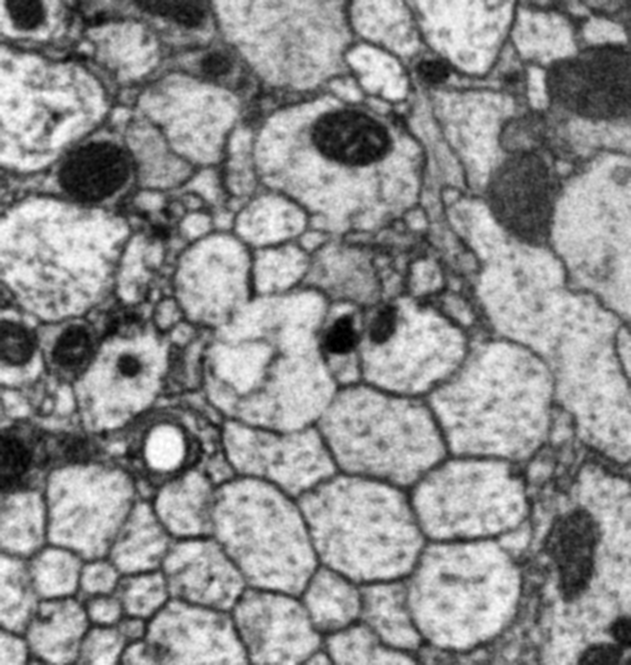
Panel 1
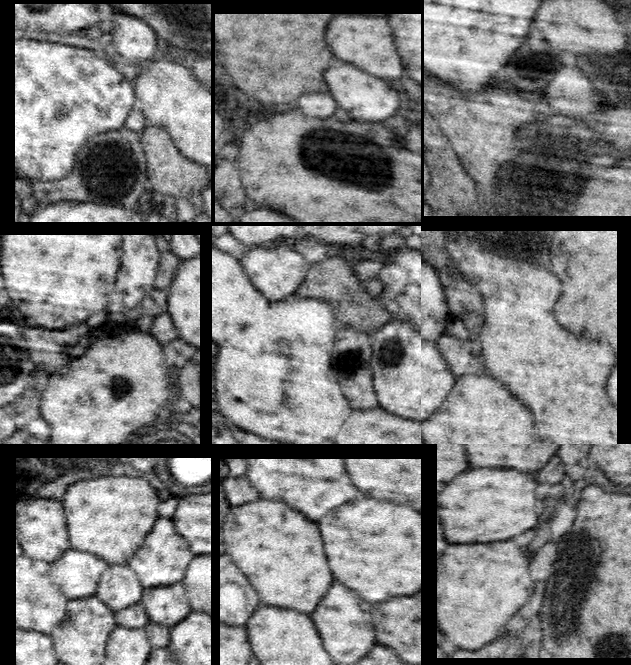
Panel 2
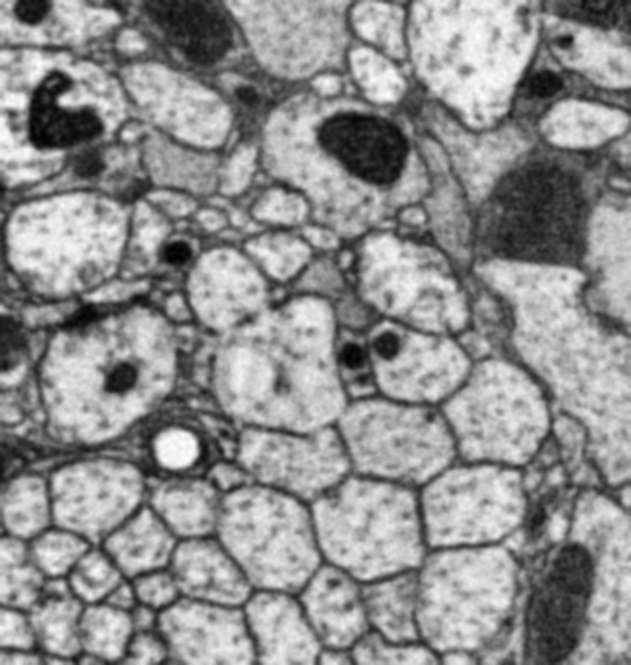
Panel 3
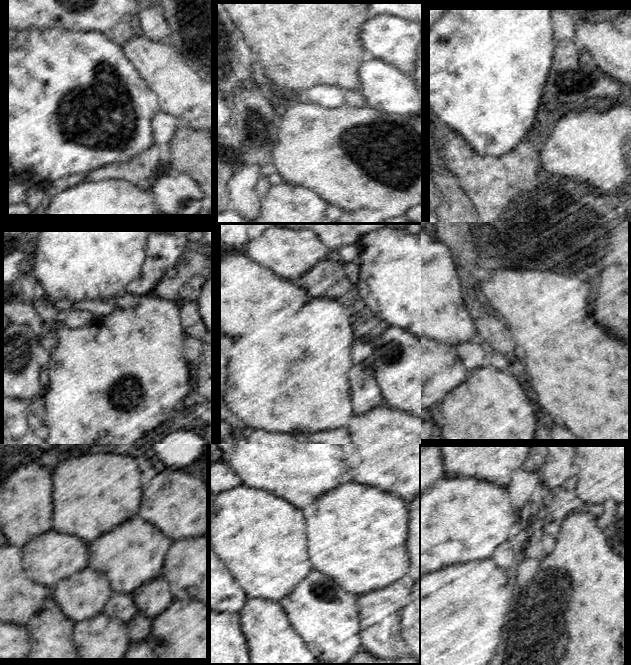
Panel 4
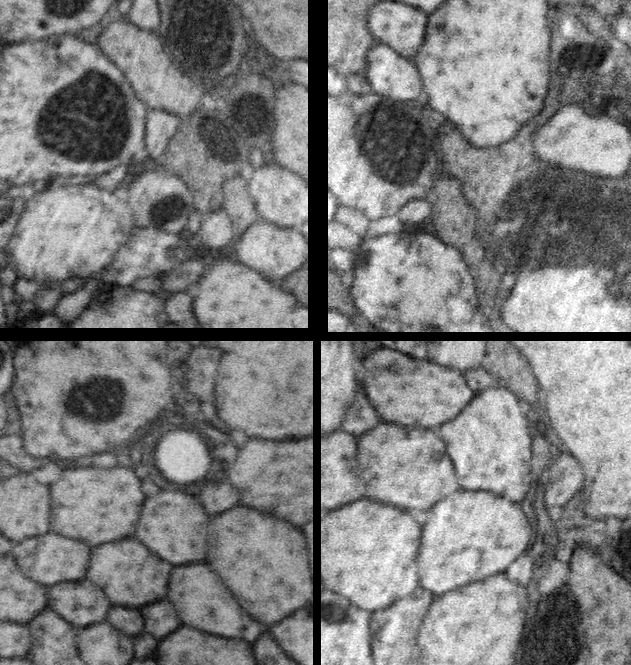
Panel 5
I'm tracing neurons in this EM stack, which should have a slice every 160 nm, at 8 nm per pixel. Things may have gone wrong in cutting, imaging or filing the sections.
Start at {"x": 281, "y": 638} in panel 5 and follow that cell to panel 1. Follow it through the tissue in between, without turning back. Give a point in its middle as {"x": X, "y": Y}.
{"x": 330, "y": 600}

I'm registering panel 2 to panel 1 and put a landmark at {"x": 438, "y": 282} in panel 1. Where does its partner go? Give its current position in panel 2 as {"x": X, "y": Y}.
{"x": 429, "y": 299}

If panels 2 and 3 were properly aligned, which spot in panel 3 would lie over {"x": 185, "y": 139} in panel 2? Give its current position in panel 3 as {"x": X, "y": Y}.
{"x": 181, "y": 137}

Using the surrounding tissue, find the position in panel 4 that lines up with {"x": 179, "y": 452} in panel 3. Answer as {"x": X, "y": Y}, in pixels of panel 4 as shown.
{"x": 172, "y": 446}

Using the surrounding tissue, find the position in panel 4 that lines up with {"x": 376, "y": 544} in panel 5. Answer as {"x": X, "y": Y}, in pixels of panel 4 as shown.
{"x": 363, "y": 530}

